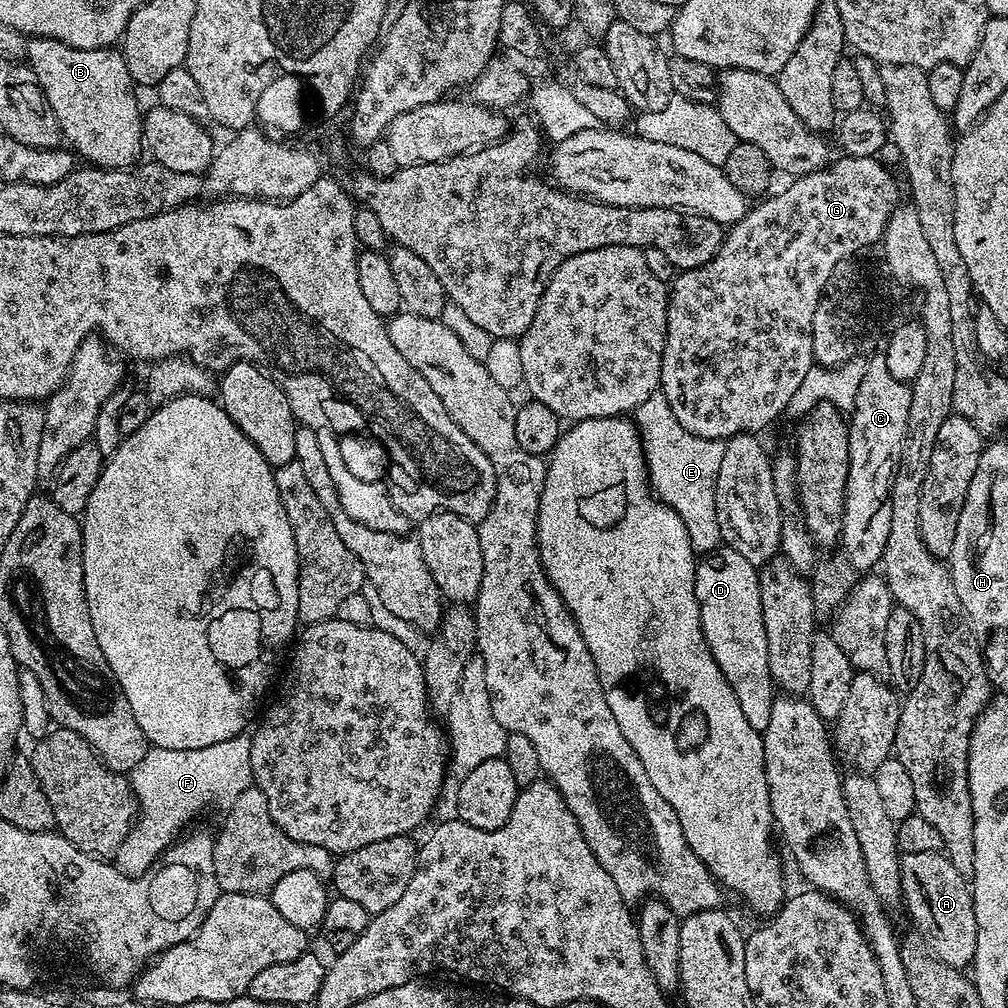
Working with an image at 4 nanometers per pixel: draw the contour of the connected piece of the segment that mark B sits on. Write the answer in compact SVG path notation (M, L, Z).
M37 36L28 41L26 63L34 70L38 86L42 94L46 94L50 110L54 110L54 118L58 118L63 139L77 157L85 156L88 159L85 161L97 168L130 168L141 159L140 150L142 152L145 147L144 121L138 102L135 101L134 85L130 70L126 70L123 52L115 47L78 50L74 46L66 46L66 42Z

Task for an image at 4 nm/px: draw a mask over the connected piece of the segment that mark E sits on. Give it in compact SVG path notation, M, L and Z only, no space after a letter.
M659 390L636 407L634 423L644 441L648 482L656 499L670 505L683 518L697 553L717 551L722 541L716 513L716 483L718 470L722 467L725 441L690 434L690 430L674 418L670 402L666 402L663 392Z

